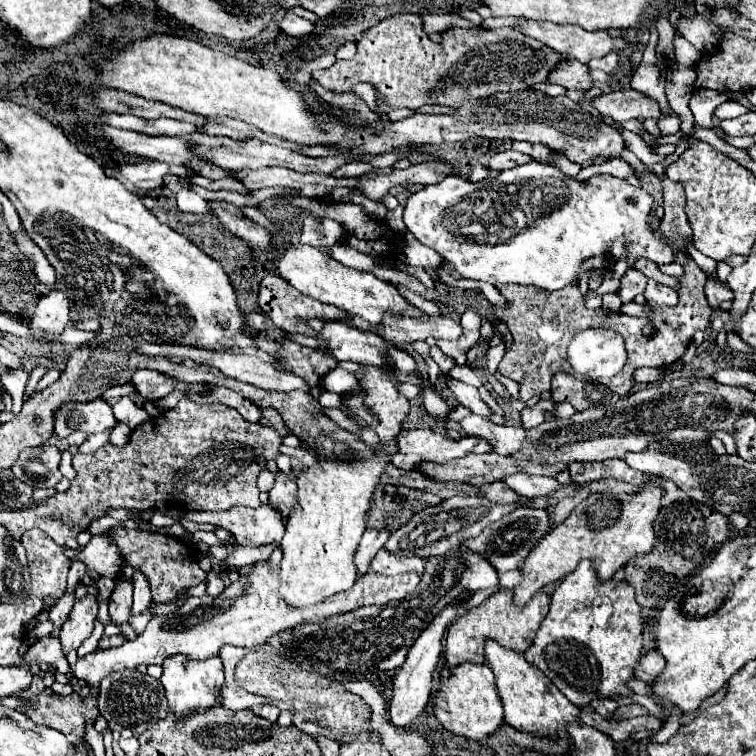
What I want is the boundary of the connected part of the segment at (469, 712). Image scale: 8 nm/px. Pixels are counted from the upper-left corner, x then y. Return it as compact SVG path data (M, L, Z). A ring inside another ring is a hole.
M463 662L447 670L447 678L439 682L433 704L435 718L453 734L461 734L471 740L485 738L503 726L503 706L495 688L495 678L489 666Z

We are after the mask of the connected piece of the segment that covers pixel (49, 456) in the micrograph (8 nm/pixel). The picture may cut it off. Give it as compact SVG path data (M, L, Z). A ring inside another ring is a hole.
M35 446L23 450L11 468L13 474L31 488L55 488L63 478L59 472L61 452L57 446Z

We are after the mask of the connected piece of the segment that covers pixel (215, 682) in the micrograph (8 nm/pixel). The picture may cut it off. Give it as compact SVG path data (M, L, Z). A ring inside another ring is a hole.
M181 654L171 656L163 662L161 684L165 688L169 706L177 718L185 718L193 710L207 710L207 708L219 704L217 698L219 698L219 688L223 684L221 658L215 656L215 658L207 658L207 660L193 660L193 658L183 658Z

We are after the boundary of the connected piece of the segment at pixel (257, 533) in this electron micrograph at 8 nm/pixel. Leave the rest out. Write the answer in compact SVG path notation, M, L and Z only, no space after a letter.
M261 504L259 508L235 506L225 512L187 512L187 518L193 522L207 522L227 528L243 546L279 542L285 530L281 514L271 504Z

